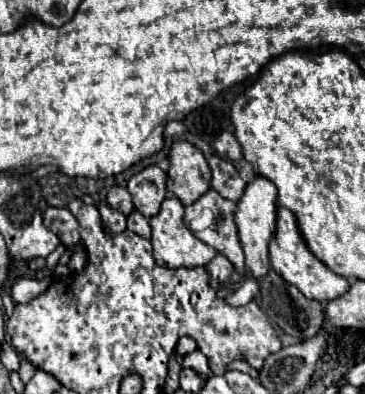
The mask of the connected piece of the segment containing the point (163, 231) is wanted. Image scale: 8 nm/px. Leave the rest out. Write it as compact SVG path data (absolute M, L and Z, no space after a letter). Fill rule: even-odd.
M170 197L162 203L162 211L150 219L154 259L160 267L170 267L170 269L198 267L198 265L206 265L216 255L216 251L210 245L194 237L194 233L184 225L182 217L184 217L184 205L176 197Z

